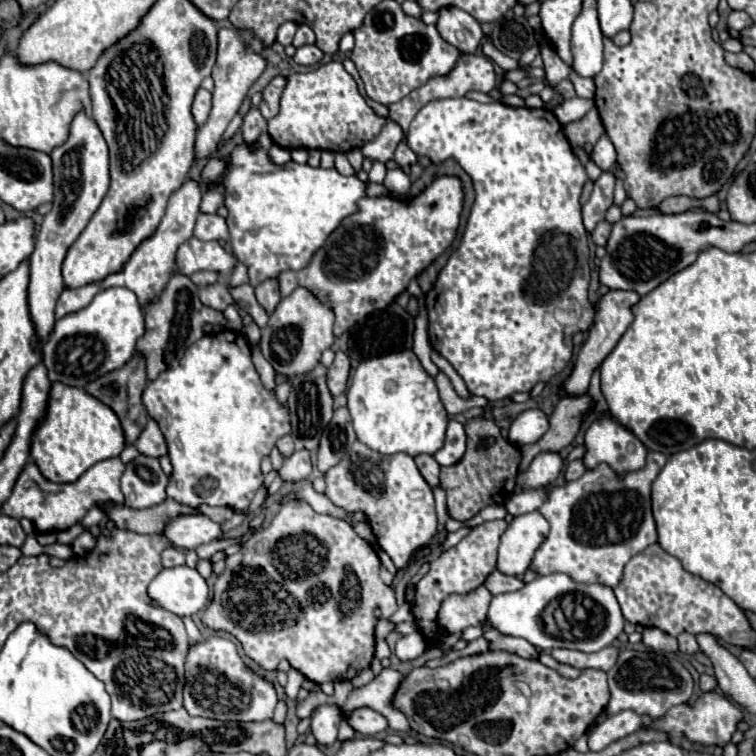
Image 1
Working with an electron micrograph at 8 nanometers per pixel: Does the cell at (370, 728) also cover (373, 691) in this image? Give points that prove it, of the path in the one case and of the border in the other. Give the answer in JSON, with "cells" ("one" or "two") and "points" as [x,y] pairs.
{"cells":"two","points":[[357,735],[357,732],[348,722],[351,713],[357,709],[369,708],[378,710],[387,718],[391,728]]}

